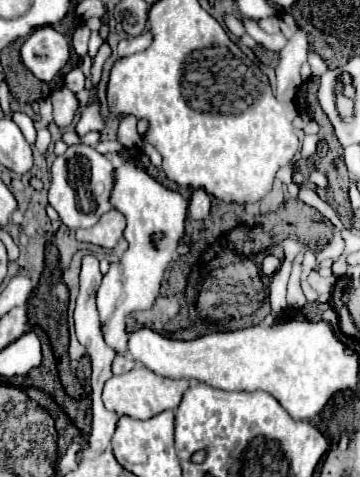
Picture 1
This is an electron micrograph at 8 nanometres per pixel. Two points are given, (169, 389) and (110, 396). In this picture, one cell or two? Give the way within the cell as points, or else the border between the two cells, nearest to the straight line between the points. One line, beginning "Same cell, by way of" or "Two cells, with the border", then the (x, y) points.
Same cell, by way of (140, 394)

